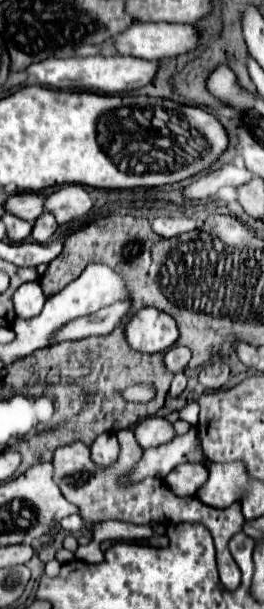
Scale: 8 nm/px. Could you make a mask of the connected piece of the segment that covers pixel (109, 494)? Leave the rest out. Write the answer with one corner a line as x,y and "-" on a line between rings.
148,416
148,418
142,418
136,424
134,433
131,429
122,429
116,432
116,436
120,444
119,456
117,461
107,468
102,468
102,466
92,462
90,448
84,442
70,442
66,446
60,446
54,452
54,458
52,458
54,482
58,484
64,498
68,498
72,504
76,504
80,508
80,516
84,518
84,522
88,526
94,524
94,522
108,520
108,518
110,520
132,522
132,524
148,524
150,520
164,522
164,524
170,524
170,522
172,524
180,524
180,522
200,522
200,524
204,524
210,530
212,538
214,538
220,582
226,590
230,590
230,592
236,590
238,584
240,584
240,568
228,552
228,540
236,532
242,530
244,516
240,512
240,506
234,504
226,510
218,510
218,508
210,508
210,506
202,504
194,496
192,498
180,498
180,496
172,494
170,488
166,488
166,484
160,478
152,481
141,481
134,485
121,486
118,479
127,475
128,470
134,468
134,464
138,462
138,456
142,456
142,448
154,448
154,446
170,442
174,438
174,428
162,416

